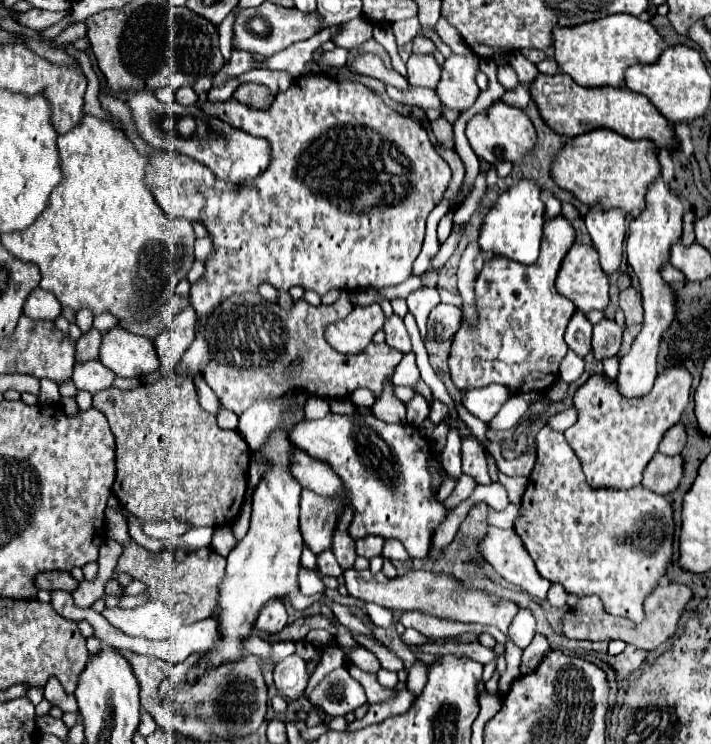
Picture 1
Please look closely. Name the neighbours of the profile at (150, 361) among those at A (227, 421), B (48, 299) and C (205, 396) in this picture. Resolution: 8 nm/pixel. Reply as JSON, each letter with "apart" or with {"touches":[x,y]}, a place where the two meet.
{"A":"apart","B":"apart","C":"apart"}

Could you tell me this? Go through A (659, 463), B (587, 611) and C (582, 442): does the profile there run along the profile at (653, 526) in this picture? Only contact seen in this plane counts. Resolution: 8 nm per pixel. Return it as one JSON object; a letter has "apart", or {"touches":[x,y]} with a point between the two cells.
{"A":{"touches":[652,489]},"B":{"touches":[623,615]},"C":{"touches":[584,472]}}

